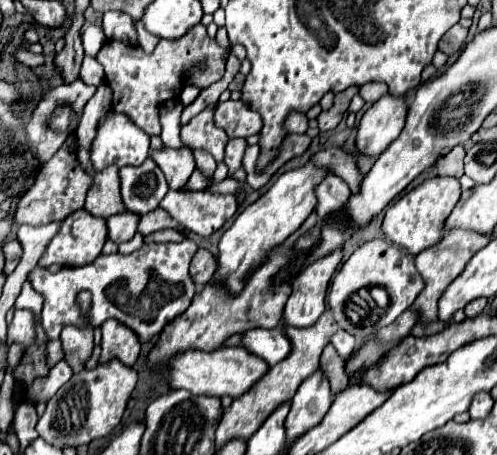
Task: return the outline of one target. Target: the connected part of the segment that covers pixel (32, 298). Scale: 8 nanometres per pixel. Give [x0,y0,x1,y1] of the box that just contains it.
[17,280,43,318]

